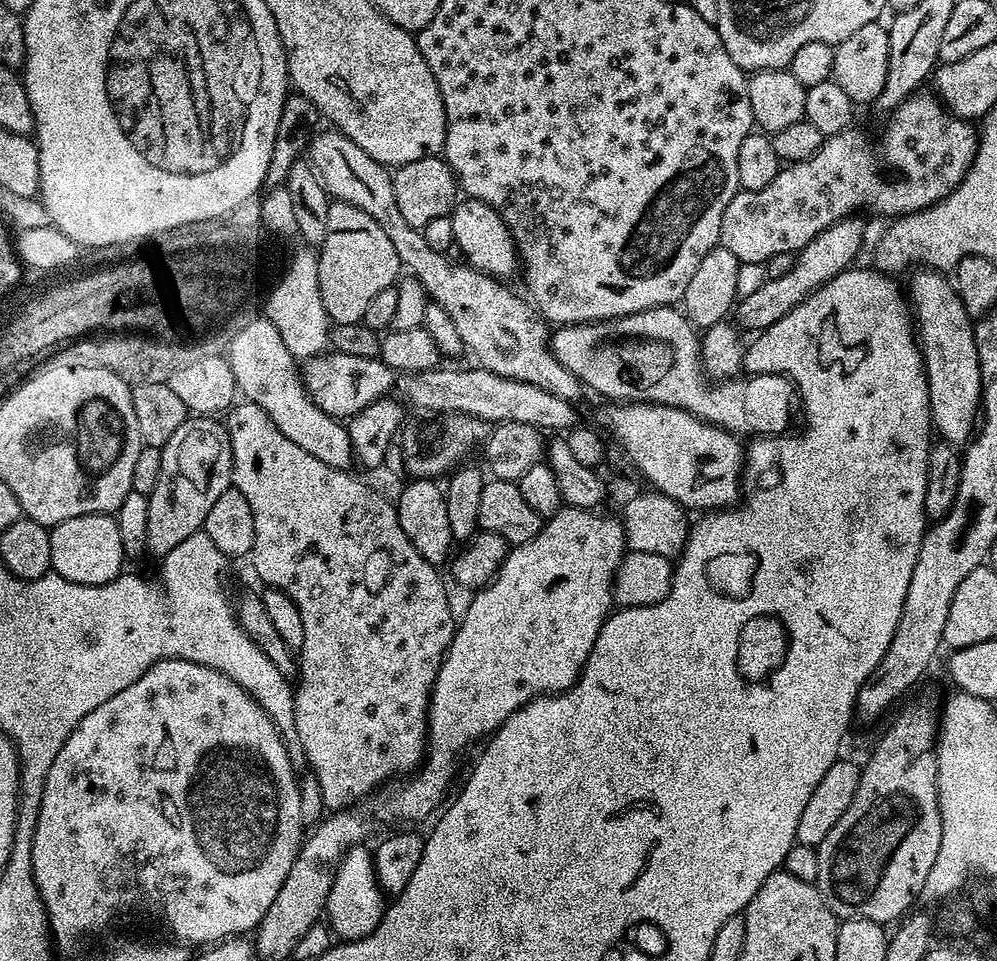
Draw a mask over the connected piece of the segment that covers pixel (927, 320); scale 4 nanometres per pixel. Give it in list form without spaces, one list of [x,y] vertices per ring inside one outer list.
[[[916,270],[908,288],[906,284],[906,296],[918,321],[935,431],[943,443],[967,445],[974,435],[980,411],[980,359],[973,317],[965,310],[953,281],[935,270]]]

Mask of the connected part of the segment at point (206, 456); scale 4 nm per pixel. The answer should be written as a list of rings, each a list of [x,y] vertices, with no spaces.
[[[199,414],[189,415],[187,420],[170,434],[170,442],[166,442],[160,449],[162,454],[162,470],[158,474],[158,482],[152,492],[147,493],[148,505],[150,506],[150,518],[148,519],[148,539],[146,548],[149,553],[153,552],[156,558],[162,558],[178,546],[178,542],[186,542],[190,534],[201,531],[206,522],[206,514],[210,514],[210,506],[218,502],[218,494],[233,487],[232,482],[232,447],[228,437],[227,427],[220,424],[219,419],[212,416]]]

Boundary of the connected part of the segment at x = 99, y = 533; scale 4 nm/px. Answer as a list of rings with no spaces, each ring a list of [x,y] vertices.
[[[95,512],[78,518],[66,518],[66,522],[51,525],[51,571],[57,572],[75,584],[108,584],[121,575],[120,568],[126,561],[122,546],[122,534],[118,534],[115,515]]]

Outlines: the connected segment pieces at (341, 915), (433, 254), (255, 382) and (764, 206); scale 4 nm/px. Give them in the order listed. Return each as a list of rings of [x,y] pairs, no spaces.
[[[353,846],[345,852],[336,868],[336,877],[330,886],[326,924],[341,941],[357,940],[370,934],[384,917],[386,896],[376,880],[376,862],[367,847]]]
[[[335,130],[327,131],[318,133],[313,140],[311,137],[306,156],[329,197],[370,214],[370,218],[386,230],[386,238],[390,238],[401,265],[422,282],[431,303],[442,306],[442,310],[450,314],[458,334],[462,334],[465,349],[476,355],[475,363],[502,378],[545,388],[563,400],[579,401],[582,391],[580,379],[569,368],[562,367],[553,356],[551,347],[546,343],[546,332],[544,336],[545,321],[535,307],[523,295],[515,296],[504,285],[507,283],[467,263],[451,264],[445,253],[430,250],[423,231],[412,228],[398,211],[389,169],[370,158],[370,154],[366,154],[366,150],[350,138]]]
[[[252,318],[248,324],[233,331],[231,336],[232,341],[229,344],[227,341],[226,344],[226,358],[230,362],[230,370],[234,370],[239,395],[247,403],[261,408],[270,418],[270,422],[274,422],[274,426],[278,426],[278,430],[282,430],[282,434],[290,438],[290,442],[294,442],[294,446],[302,446],[306,454],[314,454],[314,458],[318,458],[318,462],[326,462],[326,466],[347,469],[348,463],[352,464],[354,460],[348,429],[337,417],[326,414],[308,397],[297,369],[296,372],[293,369],[296,365],[294,357],[279,336],[275,324],[267,318]]]
[[[919,90],[907,96],[887,117],[888,126],[884,132],[892,136],[892,164],[896,167],[892,172],[892,180],[884,173],[883,166],[876,164],[880,152],[872,148],[864,133],[857,130],[839,132],[836,136],[827,137],[824,145],[808,160],[781,167],[770,186],[762,186],[762,190],[753,192],[737,192],[722,214],[719,247],[730,250],[730,254],[734,254],[741,264],[764,264],[778,254],[799,253],[831,224],[859,213],[856,212],[859,208],[873,208],[887,218],[895,218],[909,212],[920,212],[934,206],[939,200],[945,200],[962,182],[974,162],[978,128],[973,121],[961,120],[949,112],[939,96],[928,92]]]

